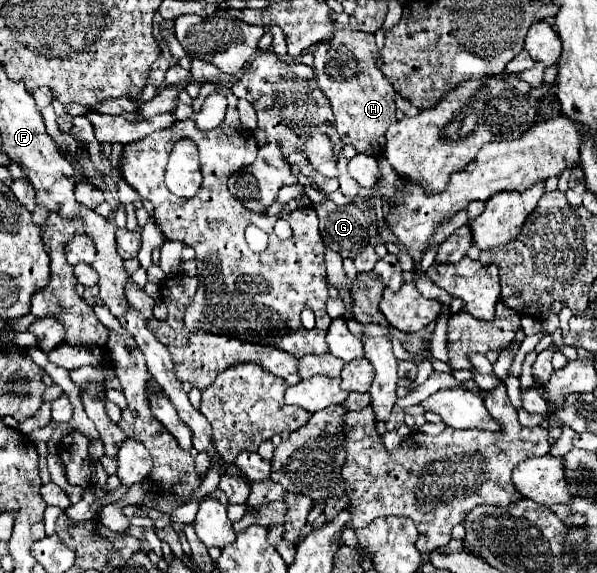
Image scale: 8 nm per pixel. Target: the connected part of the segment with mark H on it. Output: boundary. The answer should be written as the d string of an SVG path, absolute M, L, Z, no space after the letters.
M337 29L329 41L317 45L313 57L319 89L331 101L335 127L343 143L353 145L357 153L371 157L383 155L385 131L395 121L395 89L377 67L379 51L375 37L359 29Z

